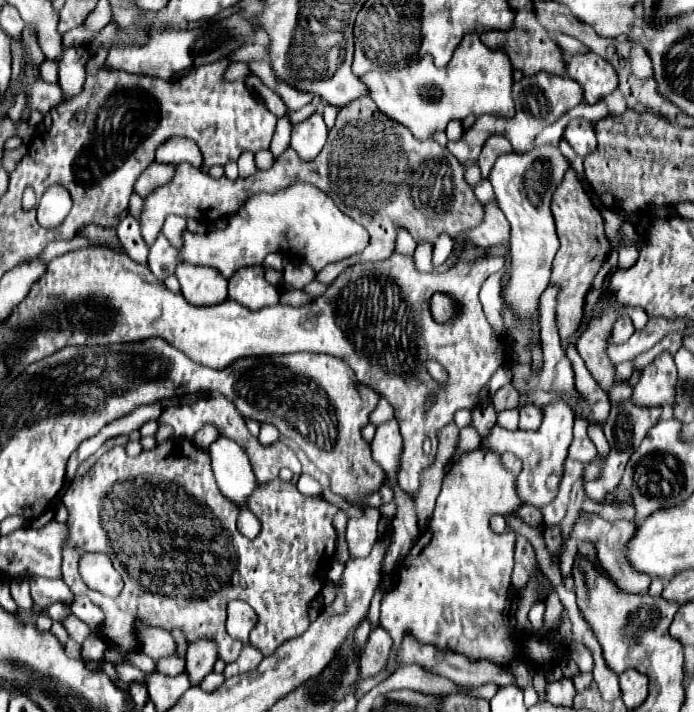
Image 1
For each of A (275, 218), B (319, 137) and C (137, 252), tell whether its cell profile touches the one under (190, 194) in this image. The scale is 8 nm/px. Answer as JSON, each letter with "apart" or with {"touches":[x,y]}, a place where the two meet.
{"A":{"touches":[258,192]},"B":{"touches":[298,154]},"C":{"touches":[141,233]}}

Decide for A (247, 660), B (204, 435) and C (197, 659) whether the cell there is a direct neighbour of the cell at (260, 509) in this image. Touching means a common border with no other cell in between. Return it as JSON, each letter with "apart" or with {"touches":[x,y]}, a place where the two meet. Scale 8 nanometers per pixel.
{"A":{"touches":[256,648]},"B":{"touches":[197,446]},"C":{"touches":[208,639]}}

